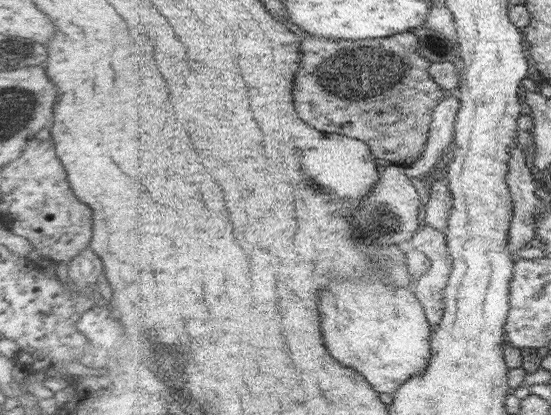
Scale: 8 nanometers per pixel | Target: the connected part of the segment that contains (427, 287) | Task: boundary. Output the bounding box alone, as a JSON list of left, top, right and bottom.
[412,224,455,332]

